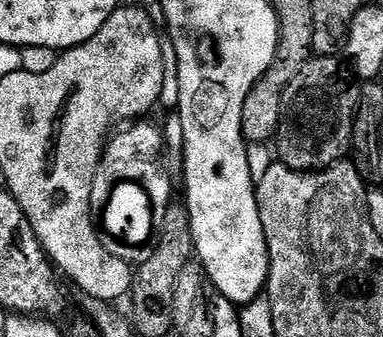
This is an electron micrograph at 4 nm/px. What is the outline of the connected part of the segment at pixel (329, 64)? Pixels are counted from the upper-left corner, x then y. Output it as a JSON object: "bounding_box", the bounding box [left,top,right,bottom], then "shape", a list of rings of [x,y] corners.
{"bounding_box":[274,55,360,172],"shape":[[[313,55],[297,70],[281,98],[280,126],[274,137],[279,163],[296,172],[315,172],[341,163],[351,153],[360,84],[344,68],[332,56]]]}

